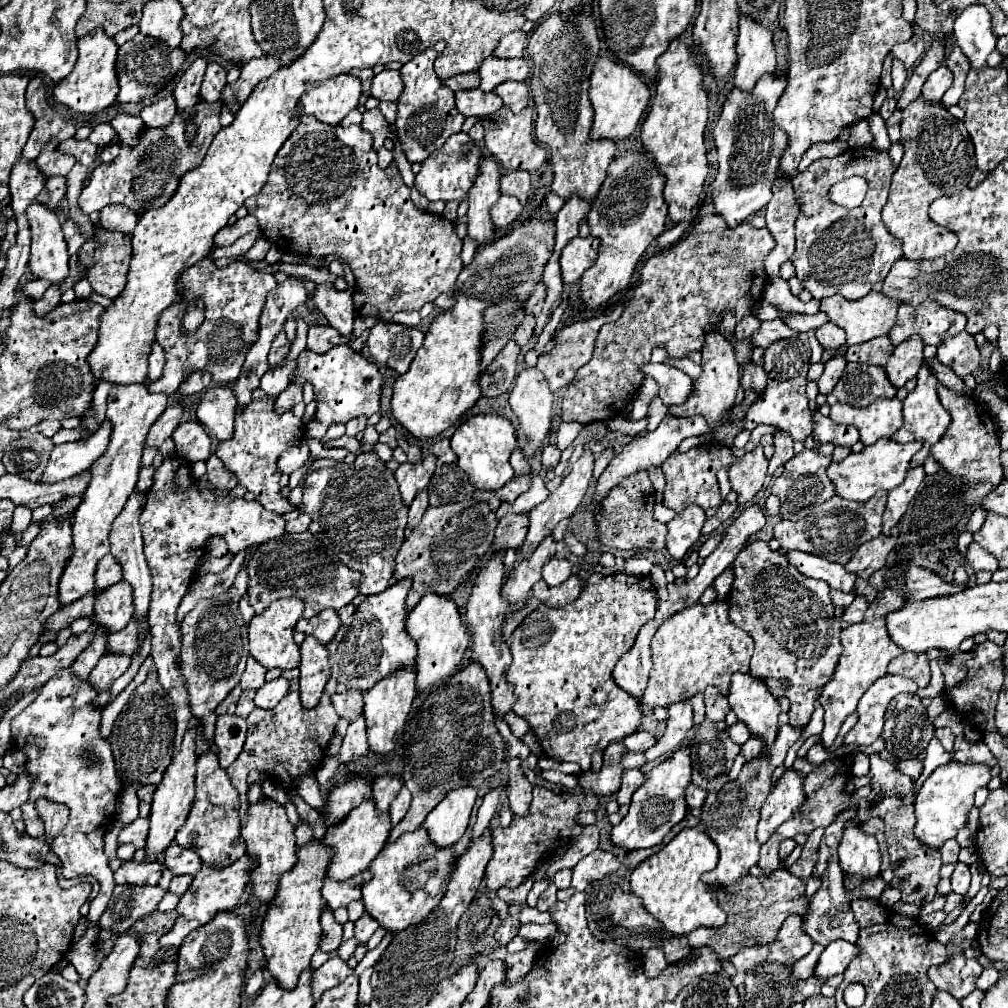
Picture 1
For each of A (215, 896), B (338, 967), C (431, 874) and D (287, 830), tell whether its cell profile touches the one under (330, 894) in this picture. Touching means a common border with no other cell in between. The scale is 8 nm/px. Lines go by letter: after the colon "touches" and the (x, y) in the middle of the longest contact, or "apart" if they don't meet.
A: apart
B: apart
C: touches (361, 891)
D: apart

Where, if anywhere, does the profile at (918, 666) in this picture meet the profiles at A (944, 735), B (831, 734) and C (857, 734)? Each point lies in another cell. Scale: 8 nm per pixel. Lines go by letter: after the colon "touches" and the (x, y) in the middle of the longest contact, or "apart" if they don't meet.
A: apart
B: touches (891, 660)
C: touches (905, 677)

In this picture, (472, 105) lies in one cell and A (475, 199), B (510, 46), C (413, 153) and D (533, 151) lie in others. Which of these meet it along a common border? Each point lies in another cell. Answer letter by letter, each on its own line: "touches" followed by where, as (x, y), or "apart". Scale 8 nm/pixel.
A: apart
B: apart
C: touches (456, 107)
D: touches (492, 113)

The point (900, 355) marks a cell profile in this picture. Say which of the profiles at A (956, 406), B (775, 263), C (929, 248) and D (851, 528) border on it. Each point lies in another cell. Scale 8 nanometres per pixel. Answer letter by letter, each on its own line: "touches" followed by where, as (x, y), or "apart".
A: apart
B: apart
C: apart
D: apart

